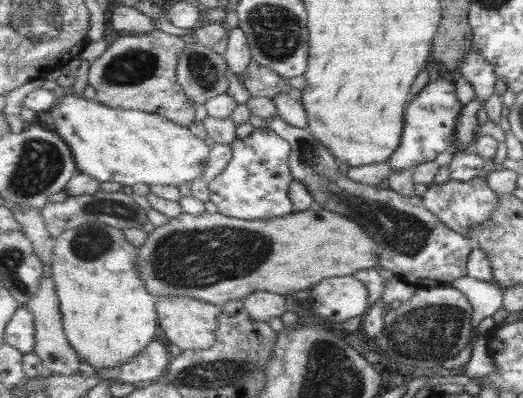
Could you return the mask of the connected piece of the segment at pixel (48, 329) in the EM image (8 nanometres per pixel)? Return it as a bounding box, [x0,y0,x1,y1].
[25,271,81,375]

